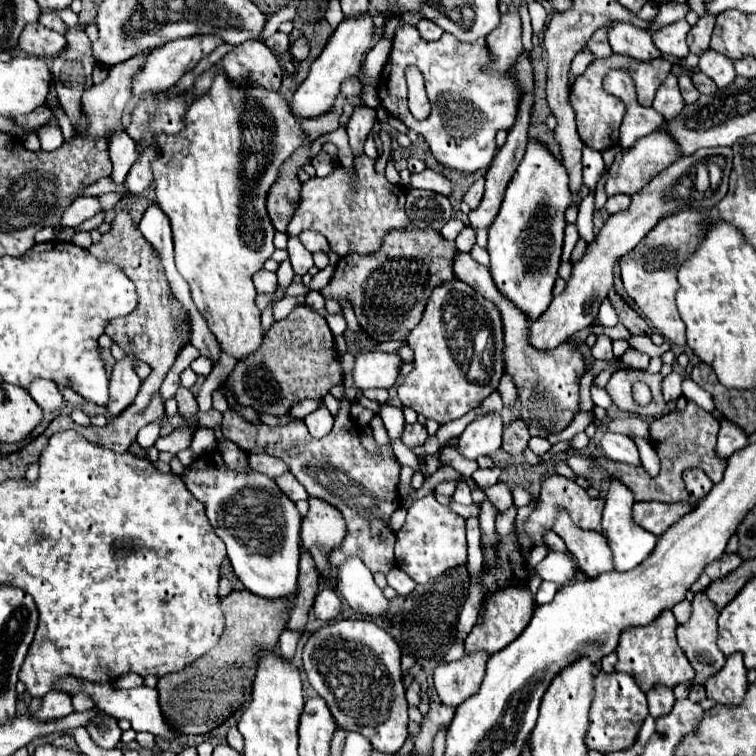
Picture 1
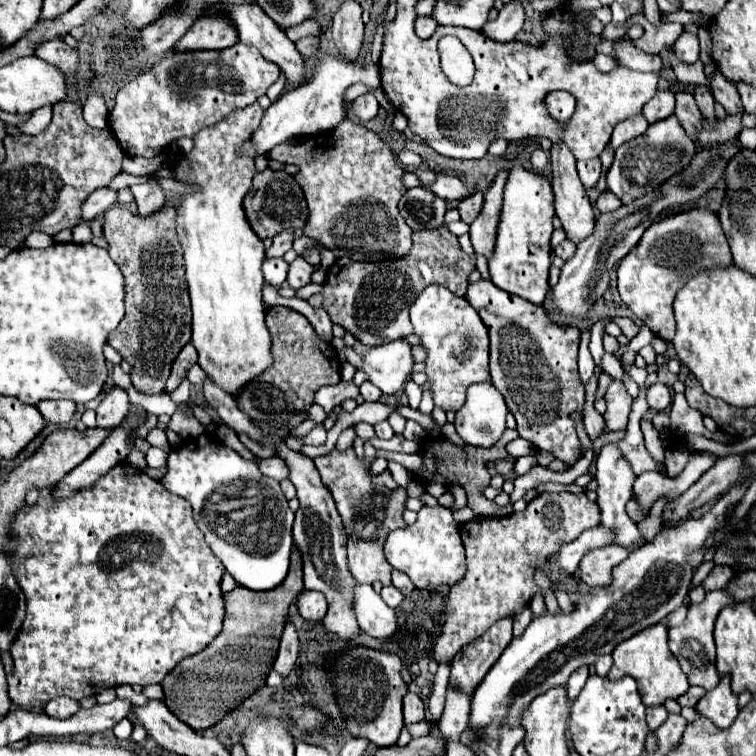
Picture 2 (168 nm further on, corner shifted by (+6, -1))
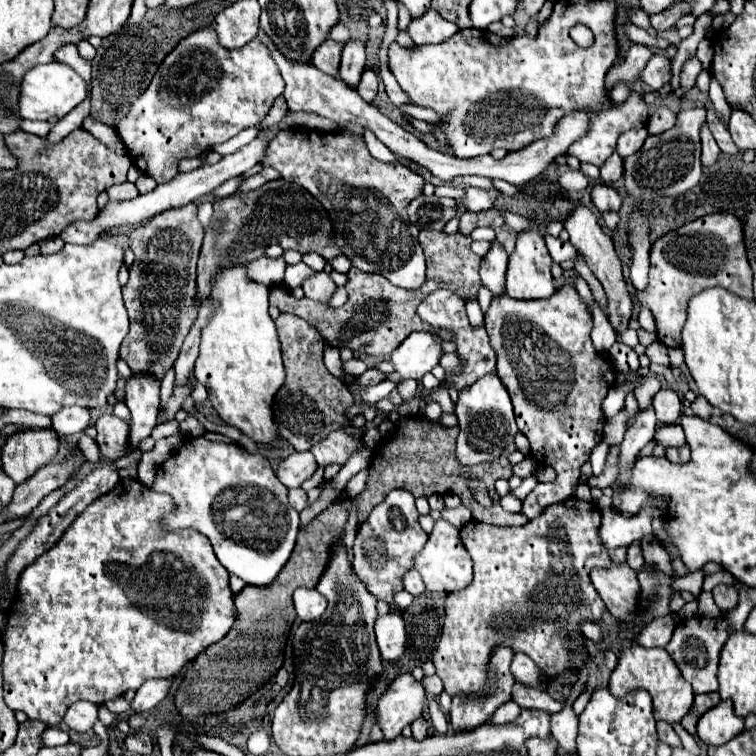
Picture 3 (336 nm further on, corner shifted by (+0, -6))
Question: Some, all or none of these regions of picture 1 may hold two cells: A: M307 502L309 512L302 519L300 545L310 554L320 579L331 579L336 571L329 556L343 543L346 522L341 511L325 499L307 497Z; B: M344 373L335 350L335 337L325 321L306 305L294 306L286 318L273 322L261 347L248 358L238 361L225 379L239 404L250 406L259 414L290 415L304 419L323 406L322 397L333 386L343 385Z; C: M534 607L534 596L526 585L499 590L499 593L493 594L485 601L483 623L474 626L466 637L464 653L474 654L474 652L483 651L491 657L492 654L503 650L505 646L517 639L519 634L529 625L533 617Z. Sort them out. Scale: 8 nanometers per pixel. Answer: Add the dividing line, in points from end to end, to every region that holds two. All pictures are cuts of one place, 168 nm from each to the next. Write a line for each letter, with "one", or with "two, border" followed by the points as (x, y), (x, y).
A: one
B: two, border (321, 398), (299, 400), (290, 408), (289, 414)
C: one

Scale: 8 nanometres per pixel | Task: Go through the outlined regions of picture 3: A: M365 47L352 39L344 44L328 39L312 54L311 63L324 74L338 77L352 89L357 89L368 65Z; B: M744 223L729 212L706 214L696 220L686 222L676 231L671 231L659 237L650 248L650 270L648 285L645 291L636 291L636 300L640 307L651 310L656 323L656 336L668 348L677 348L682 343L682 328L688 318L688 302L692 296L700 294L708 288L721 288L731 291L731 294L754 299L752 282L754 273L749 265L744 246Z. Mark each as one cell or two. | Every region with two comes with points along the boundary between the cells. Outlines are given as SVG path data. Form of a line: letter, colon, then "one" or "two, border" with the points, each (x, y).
A: two, border (344, 43), (337, 70), (338, 76)
B: one

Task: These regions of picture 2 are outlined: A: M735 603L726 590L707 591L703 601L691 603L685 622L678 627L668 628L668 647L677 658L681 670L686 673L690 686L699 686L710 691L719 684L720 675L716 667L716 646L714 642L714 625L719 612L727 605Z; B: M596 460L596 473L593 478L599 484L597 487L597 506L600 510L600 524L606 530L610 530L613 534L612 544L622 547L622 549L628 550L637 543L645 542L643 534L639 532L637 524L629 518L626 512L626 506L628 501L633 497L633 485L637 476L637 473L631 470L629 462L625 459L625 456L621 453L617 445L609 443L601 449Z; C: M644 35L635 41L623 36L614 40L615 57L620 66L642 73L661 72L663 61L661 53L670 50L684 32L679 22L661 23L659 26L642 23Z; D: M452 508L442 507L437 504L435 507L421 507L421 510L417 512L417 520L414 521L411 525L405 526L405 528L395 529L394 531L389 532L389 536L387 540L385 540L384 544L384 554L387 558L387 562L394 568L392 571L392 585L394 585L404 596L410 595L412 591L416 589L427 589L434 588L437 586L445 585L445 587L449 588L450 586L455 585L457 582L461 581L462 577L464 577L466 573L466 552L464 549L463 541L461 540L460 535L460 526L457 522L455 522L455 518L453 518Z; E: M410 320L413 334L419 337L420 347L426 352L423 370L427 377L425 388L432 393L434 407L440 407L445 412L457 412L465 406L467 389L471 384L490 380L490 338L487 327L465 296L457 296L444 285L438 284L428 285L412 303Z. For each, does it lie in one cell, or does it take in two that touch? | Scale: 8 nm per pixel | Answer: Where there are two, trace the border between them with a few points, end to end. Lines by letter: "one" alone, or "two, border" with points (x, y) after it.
A: one
B: one
C: two, border (634, 41), (633, 43), (638, 48), (649, 53), (660, 54)
D: two, border (394, 570), (398, 569), (404, 572), (416, 587)
E: one

